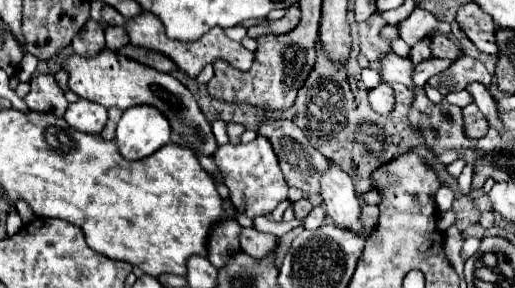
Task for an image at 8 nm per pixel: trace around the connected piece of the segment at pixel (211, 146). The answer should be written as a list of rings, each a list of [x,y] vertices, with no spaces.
[[[104,47],[94,57],[82,57],[78,53],[68,55],[62,61],[62,71],[68,73],[68,87],[82,99],[94,101],[108,107],[128,109],[132,105],[148,103],[156,105],[172,123],[172,141],[190,149],[198,149],[206,155],[212,155],[218,147],[212,135],[212,127],[208,125],[206,117],[202,115],[196,99],[190,95],[188,87],[184,87],[176,77],[168,73],[160,73],[148,65],[140,65],[138,61],[130,61],[130,57],[124,57],[116,51],[110,51]]]

